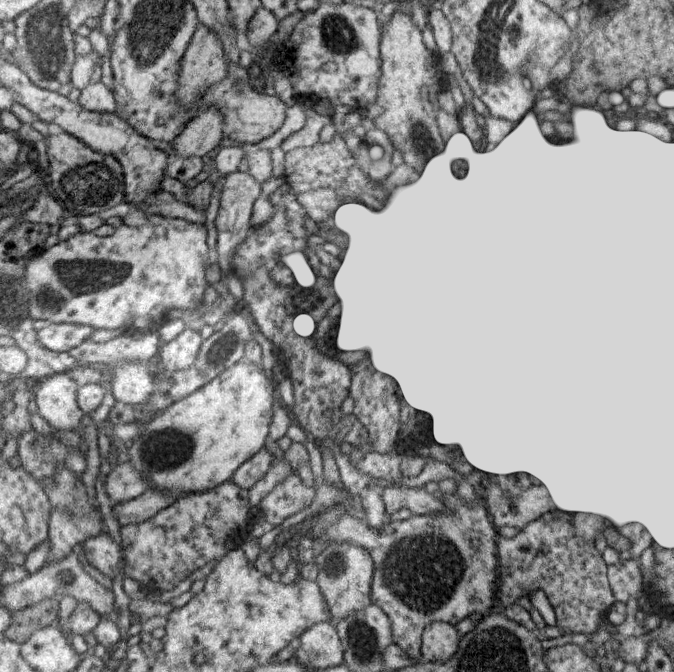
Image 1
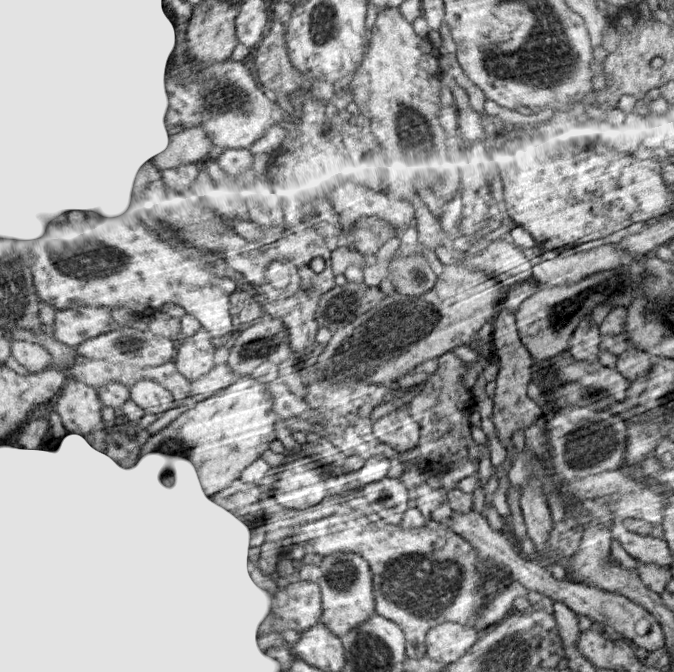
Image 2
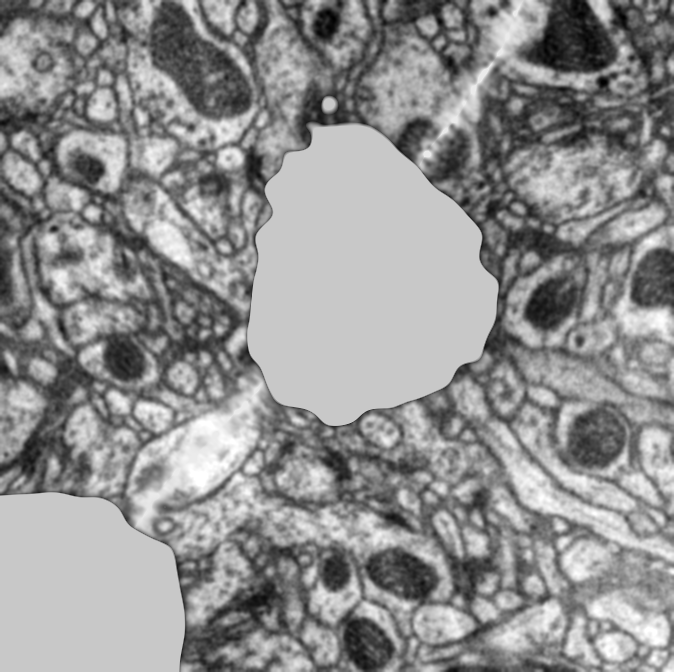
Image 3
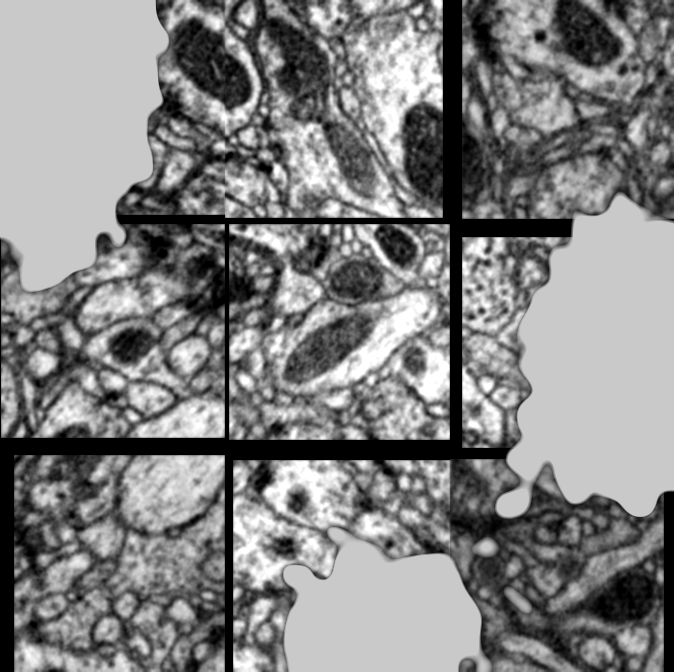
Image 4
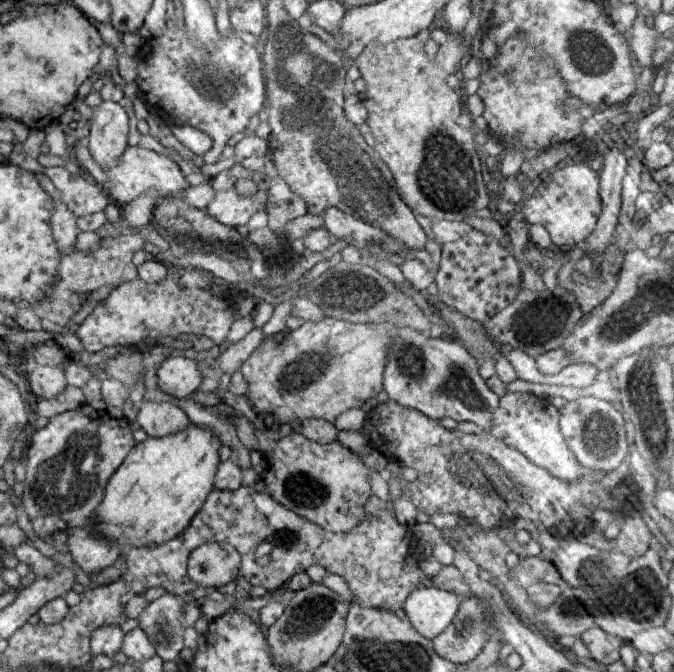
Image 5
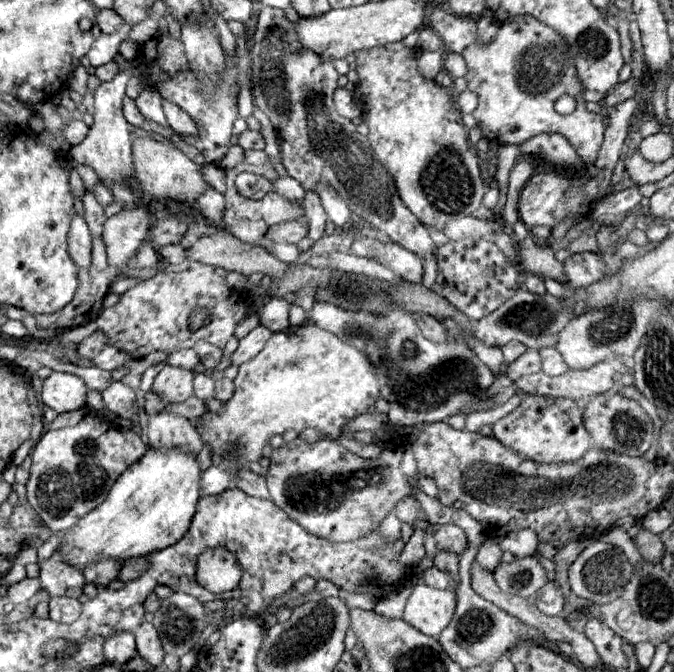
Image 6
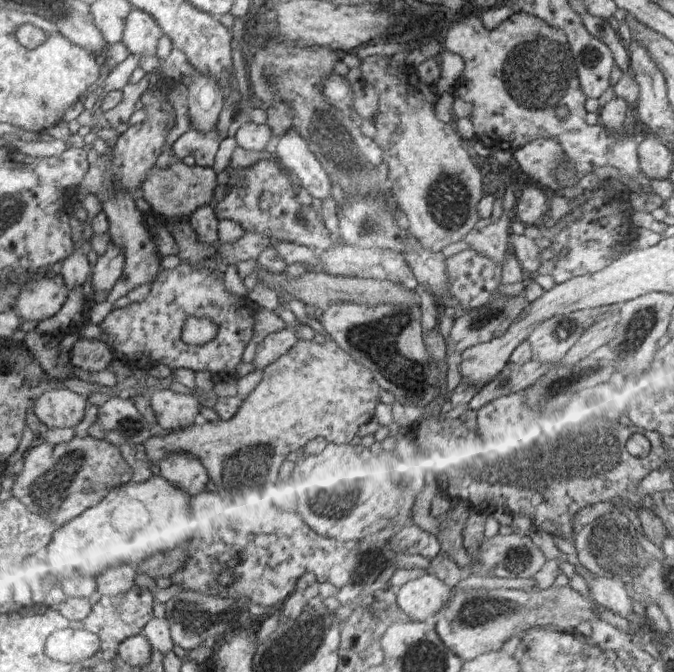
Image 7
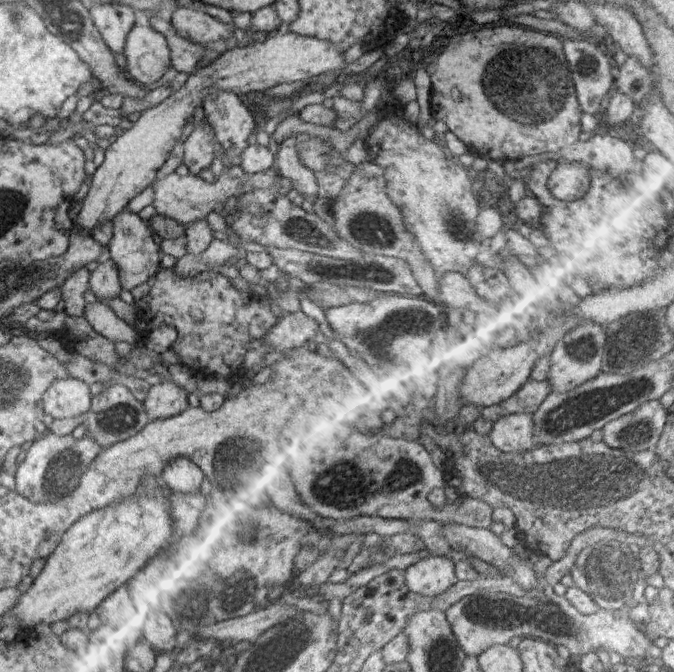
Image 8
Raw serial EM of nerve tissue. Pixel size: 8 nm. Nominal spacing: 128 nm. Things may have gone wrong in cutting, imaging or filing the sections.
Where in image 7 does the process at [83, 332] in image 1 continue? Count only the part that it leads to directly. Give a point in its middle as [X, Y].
[147, 334]

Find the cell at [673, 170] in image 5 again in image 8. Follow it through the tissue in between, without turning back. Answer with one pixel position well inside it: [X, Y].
[507, 92]

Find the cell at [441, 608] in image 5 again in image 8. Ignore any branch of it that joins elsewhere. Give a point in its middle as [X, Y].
[433, 575]

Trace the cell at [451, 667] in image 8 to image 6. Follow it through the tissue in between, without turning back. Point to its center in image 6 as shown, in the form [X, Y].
[410, 661]

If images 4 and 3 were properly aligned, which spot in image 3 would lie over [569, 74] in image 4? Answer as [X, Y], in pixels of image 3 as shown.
[575, 79]

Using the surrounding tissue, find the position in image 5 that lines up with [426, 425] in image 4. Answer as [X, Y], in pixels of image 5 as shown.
[435, 441]

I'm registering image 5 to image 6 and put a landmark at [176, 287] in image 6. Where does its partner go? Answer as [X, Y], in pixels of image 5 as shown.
[169, 285]

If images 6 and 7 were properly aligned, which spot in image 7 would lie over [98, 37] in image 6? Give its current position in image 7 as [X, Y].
[100, 71]

